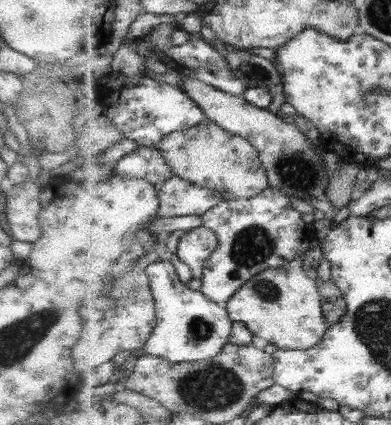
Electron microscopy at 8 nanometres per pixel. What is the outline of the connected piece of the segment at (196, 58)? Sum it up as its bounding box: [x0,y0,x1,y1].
[147,23,248,96]

